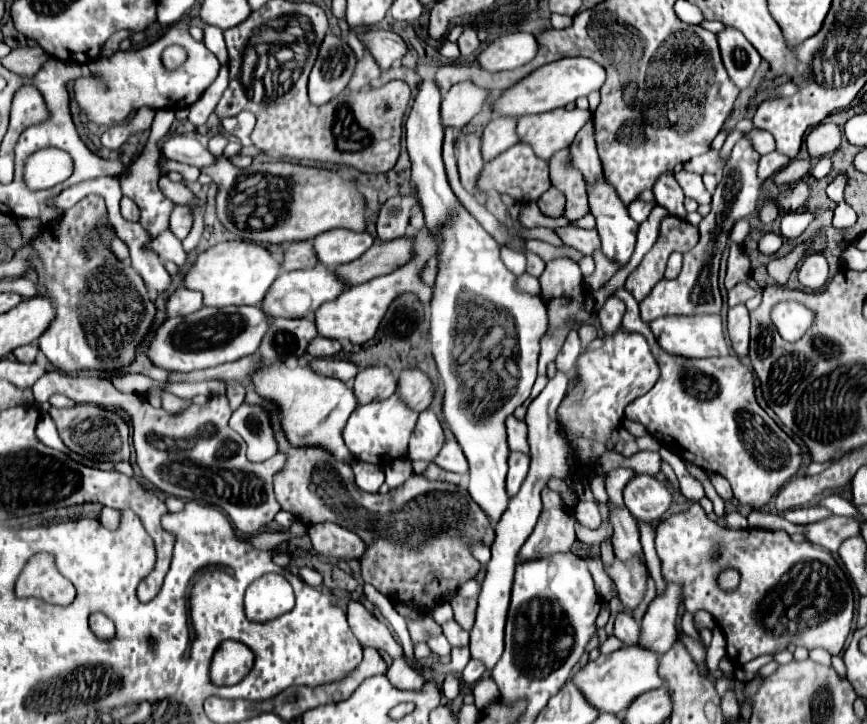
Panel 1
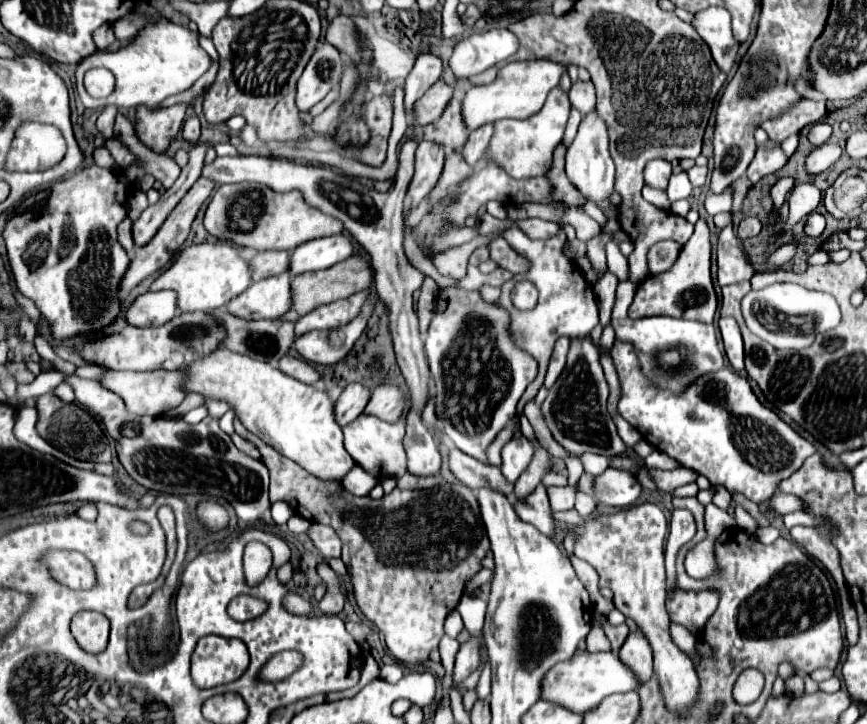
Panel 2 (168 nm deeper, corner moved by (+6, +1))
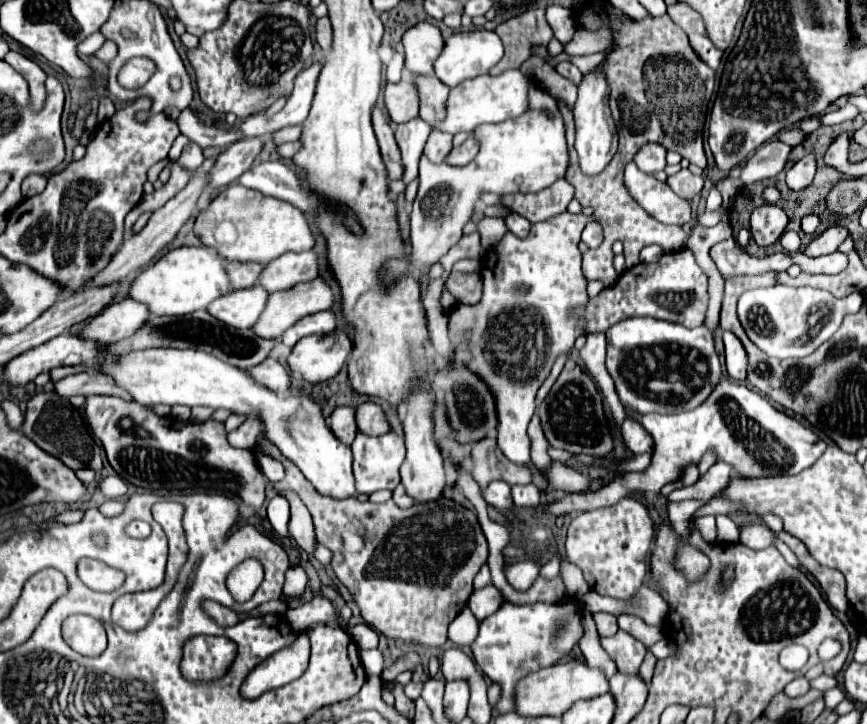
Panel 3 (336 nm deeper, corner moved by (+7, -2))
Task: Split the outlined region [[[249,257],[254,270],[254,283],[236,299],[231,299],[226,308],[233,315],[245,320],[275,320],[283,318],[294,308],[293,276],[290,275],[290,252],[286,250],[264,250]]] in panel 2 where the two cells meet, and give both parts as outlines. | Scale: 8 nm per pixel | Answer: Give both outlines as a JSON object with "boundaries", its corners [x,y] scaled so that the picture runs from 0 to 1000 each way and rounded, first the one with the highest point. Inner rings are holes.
{"boundaries":[[[[304,345],[292,349],[294,355],[287,355],[291,373],[293,373],[293,390],[315,380],[334,376],[334,348],[330,345]]],[[[315,380],[290,392],[280,406],[266,413],[261,425],[283,442],[317,442],[339,425],[338,381]]]]}

